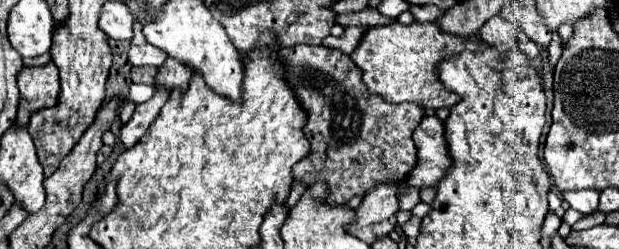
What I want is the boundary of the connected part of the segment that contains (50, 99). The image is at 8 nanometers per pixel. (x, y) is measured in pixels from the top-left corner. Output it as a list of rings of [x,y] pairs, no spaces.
[[[53,62],[37,68],[23,68],[19,72],[19,112],[17,112],[17,122],[27,124],[29,114],[55,106],[59,98],[59,70]]]

